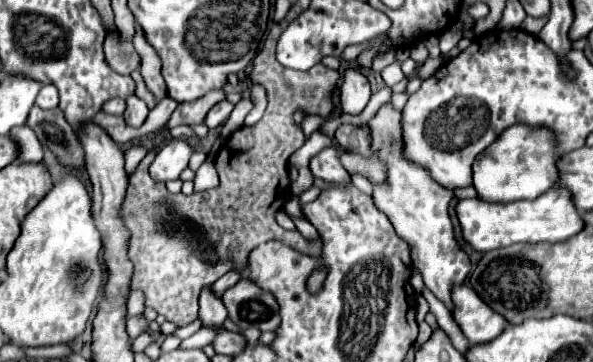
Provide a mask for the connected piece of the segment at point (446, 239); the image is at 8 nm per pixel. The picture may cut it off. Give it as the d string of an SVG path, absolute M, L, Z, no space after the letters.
M388 102L360 128L342 124L336 130L336 140L342 150L360 154L364 158L378 156L378 160L386 166L386 180L372 182L372 202L380 212L388 216L396 234L408 242L412 264L422 274L426 288L452 310L452 284L462 284L472 268L468 254L458 246L454 238L454 224L448 212L454 190L436 184L426 168L406 158L402 140L402 112L394 110L394 106Z

